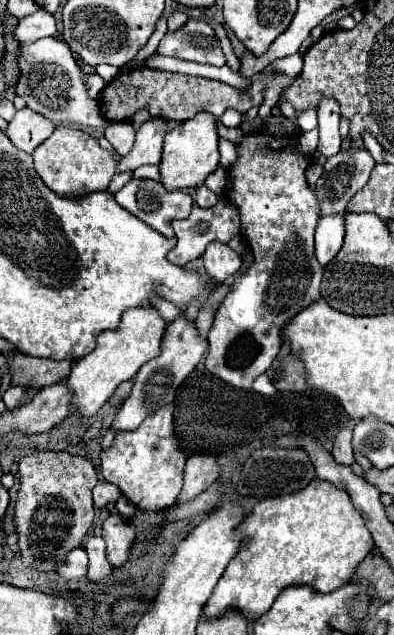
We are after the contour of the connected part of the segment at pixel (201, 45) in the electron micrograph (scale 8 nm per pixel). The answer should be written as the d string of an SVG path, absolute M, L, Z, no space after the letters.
M189 19L177 31L167 31L157 45L157 53L193 63L209 63L215 67L225 65L219 39L215 37L211 25L197 19Z

